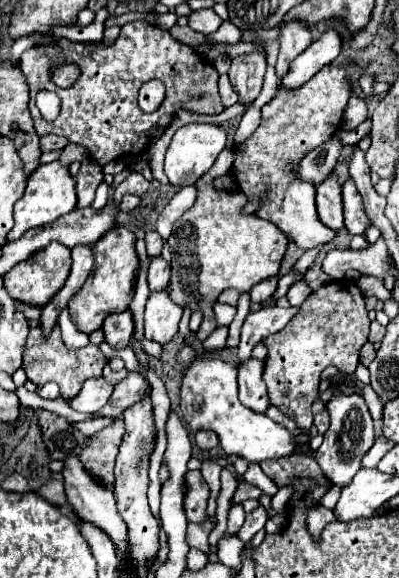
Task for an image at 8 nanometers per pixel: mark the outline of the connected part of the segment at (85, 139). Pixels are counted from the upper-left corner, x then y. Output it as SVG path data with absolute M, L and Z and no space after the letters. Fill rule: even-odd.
M145 21L125 23L119 39L111 47L103 47L103 43L73 43L69 39L61 39L49 47L31 47L21 55L19 69L29 85L29 111L37 135L65 135L71 143L83 145L99 165L107 165L109 161L121 157L139 157L145 153L151 143L149 131L163 115L173 117L179 109L189 109L189 113L217 115L225 109L217 91L219 75L215 67L195 49L175 41L167 31L161 31ZM61 61L77 63L81 69L81 77L71 89L59 89L49 79L53 63ZM149 79L159 79L167 87L167 97L155 113L143 113L137 105L137 93ZM41 89L55 91L61 99L61 113L55 121L45 121L35 107L35 95Z

